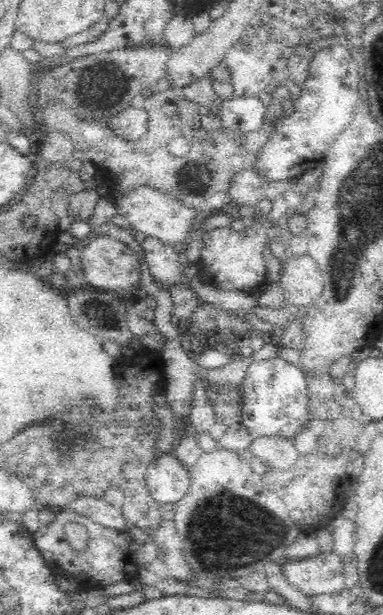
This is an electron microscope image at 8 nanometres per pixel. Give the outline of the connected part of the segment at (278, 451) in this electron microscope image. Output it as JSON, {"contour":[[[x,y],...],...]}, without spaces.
{"contour":[[[282,434],[255,436],[249,448],[255,458],[261,458],[267,466],[291,466],[300,454],[294,438]]]}

